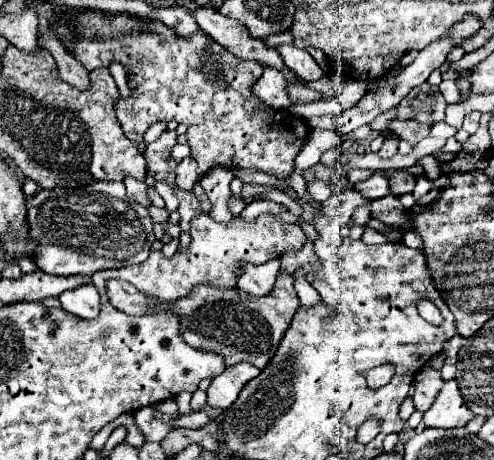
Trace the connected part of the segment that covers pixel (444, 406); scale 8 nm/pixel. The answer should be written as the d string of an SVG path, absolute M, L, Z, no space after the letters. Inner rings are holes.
M446 381L444 389L440 391L440 397L436 399L436 405L424 413L426 427L440 427L440 429L452 429L452 427L464 427L468 421L472 421L476 415L466 407L456 381Z

